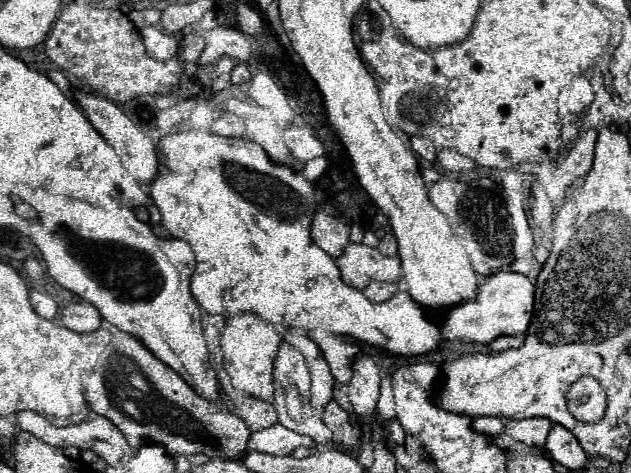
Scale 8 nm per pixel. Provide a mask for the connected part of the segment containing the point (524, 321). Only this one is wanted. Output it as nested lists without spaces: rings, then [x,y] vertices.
[[[181,130],[181,132],[173,132],[169,136],[163,136],[157,144],[159,156],[161,156],[161,164],[159,164],[159,172],[149,180],[149,196],[153,206],[159,212],[159,220],[149,222],[149,204],[141,204],[141,206],[131,206],[131,212],[137,216],[137,220],[141,220],[143,224],[147,224],[151,228],[151,232],[163,240],[171,240],[171,238],[181,238],[185,242],[191,244],[193,252],[195,252],[195,266],[193,266],[193,278],[191,278],[191,294],[195,296],[195,300],[201,304],[201,308],[207,314],[221,314],[221,316],[233,316],[237,312],[255,312],[257,316],[261,316],[263,320],[267,320],[269,324],[283,324],[283,326],[295,326],[295,328],[303,328],[305,332],[311,332],[317,324],[323,324],[327,330],[335,332],[337,335],[347,335],[356,339],[359,342],[366,342],[369,345],[383,350],[389,350],[393,354],[404,356],[418,356],[427,354],[438,349],[442,340],[458,340],[465,343],[479,343],[489,345],[495,338],[499,336],[521,336],[527,332],[529,322],[531,322],[531,314],[533,314],[533,306],[535,306],[535,286],[531,284],[531,280],[525,274],[519,274],[511,268],[503,268],[503,270],[495,270],[491,276],[487,276],[487,282],[483,282],[479,286],[479,294],[477,300],[461,304],[453,310],[447,312],[447,316],[443,318],[441,324],[435,324],[433,320],[429,320],[423,310],[419,308],[419,304],[415,304],[411,300],[411,296],[407,292],[397,292],[391,300],[375,304],[371,302],[361,290],[341,282],[339,278],[339,268],[335,264],[335,260],[325,254],[321,248],[317,248],[311,238],[309,238],[309,222],[311,222],[311,214],[313,214],[313,196],[311,196],[311,182],[305,180],[299,172],[293,172],[289,166],[283,164],[275,164],[271,162],[263,148],[259,144],[255,144],[249,138],[239,138],[239,136],[219,136],[213,132],[199,132],[199,130]]]

